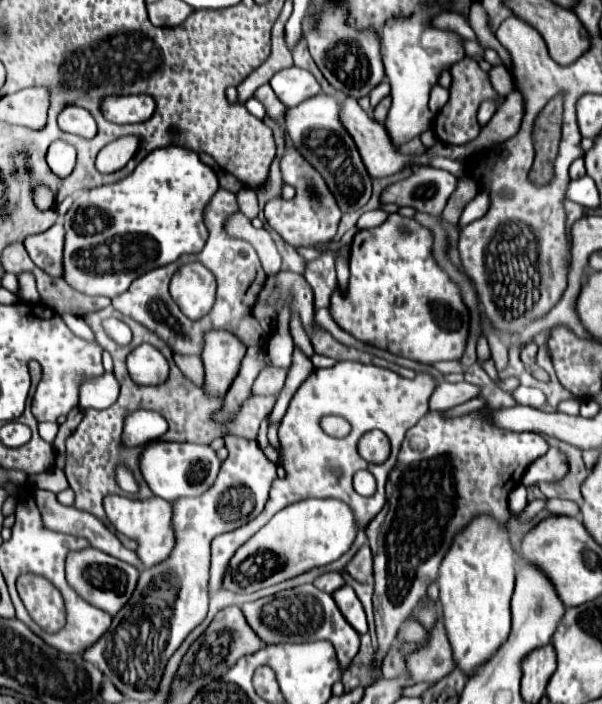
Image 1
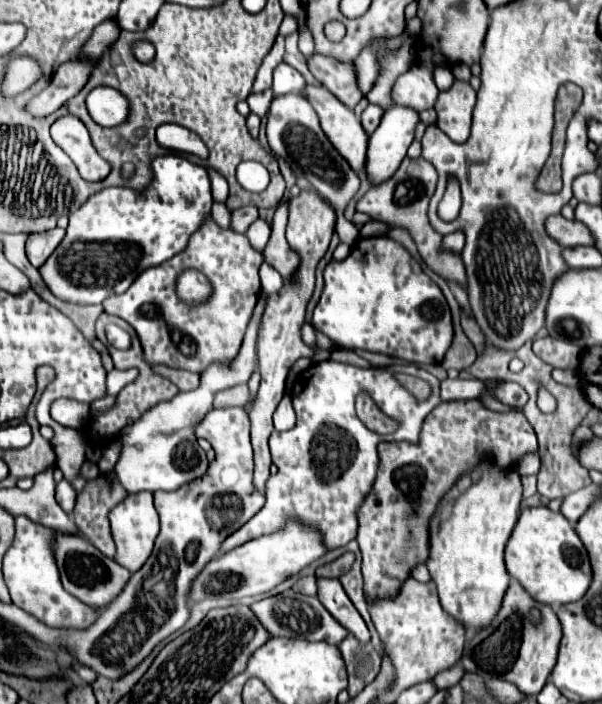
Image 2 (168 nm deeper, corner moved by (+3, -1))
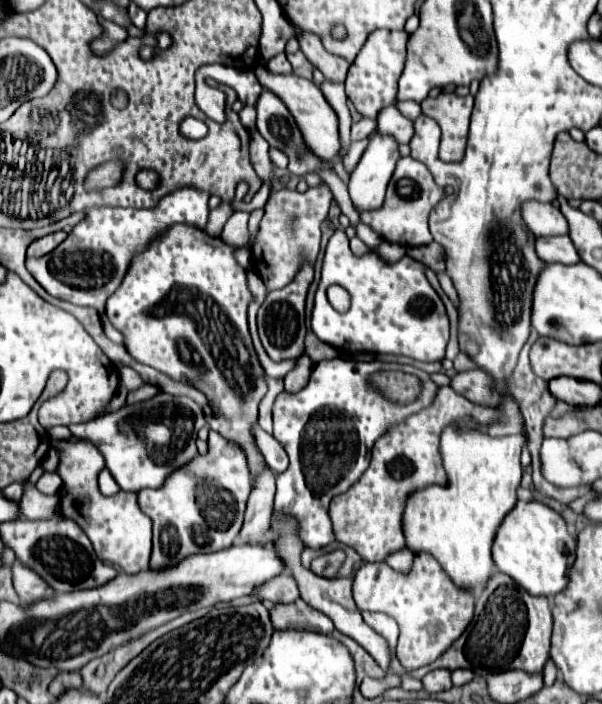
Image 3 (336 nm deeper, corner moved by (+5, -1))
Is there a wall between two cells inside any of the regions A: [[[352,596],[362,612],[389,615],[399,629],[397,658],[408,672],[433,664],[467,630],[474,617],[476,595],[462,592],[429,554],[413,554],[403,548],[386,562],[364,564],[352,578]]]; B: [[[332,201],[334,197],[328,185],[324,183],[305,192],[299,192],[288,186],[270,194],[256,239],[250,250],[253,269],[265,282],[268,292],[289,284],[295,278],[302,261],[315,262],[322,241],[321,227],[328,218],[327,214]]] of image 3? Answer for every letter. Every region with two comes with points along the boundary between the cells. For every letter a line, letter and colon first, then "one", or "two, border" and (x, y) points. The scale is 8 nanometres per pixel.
A: two, border (416, 554), (413, 557), (411, 570), (407, 573), (395, 570), (386, 561)
B: one

